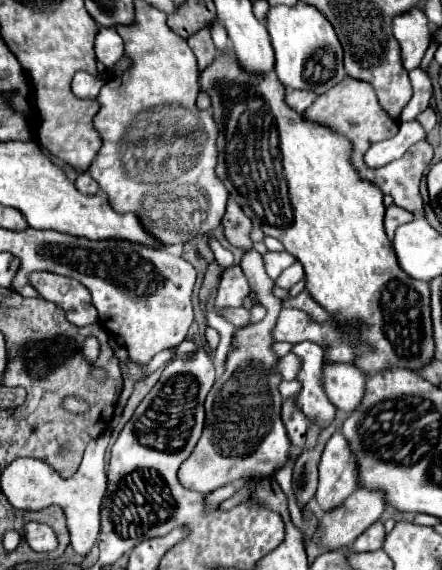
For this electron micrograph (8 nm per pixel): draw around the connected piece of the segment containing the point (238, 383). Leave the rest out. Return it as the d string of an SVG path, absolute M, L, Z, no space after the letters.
M252 249L246 253L240 267L248 277L250 288L257 293L258 302L268 309L268 313L262 321L236 329L232 351L226 357L226 369L206 397L204 433L190 459L186 459L178 471L178 479L184 487L202 493L212 493L234 481L246 481L260 475L270 477L278 467L286 465L290 451L290 439L280 419L282 397L278 385L282 375L274 371L278 355L272 351L272 331L282 311L282 301L272 295L274 281L266 275L259 252Z

